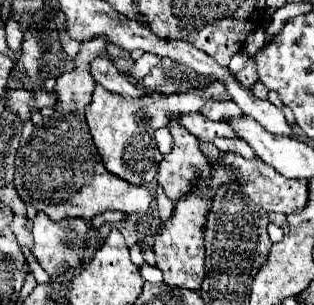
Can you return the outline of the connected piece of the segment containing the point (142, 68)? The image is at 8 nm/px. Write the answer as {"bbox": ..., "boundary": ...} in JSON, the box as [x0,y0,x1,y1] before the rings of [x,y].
{"bbox":[128,54,160,80],"boundary":[[[142,54],[142,56],[134,62],[134,66],[128,70],[128,74],[130,74],[132,78],[136,78],[136,80],[142,80],[142,78],[148,74],[148,70],[154,68],[154,64],[158,64],[158,62],[160,62],[160,58],[158,58],[156,54]]]}

